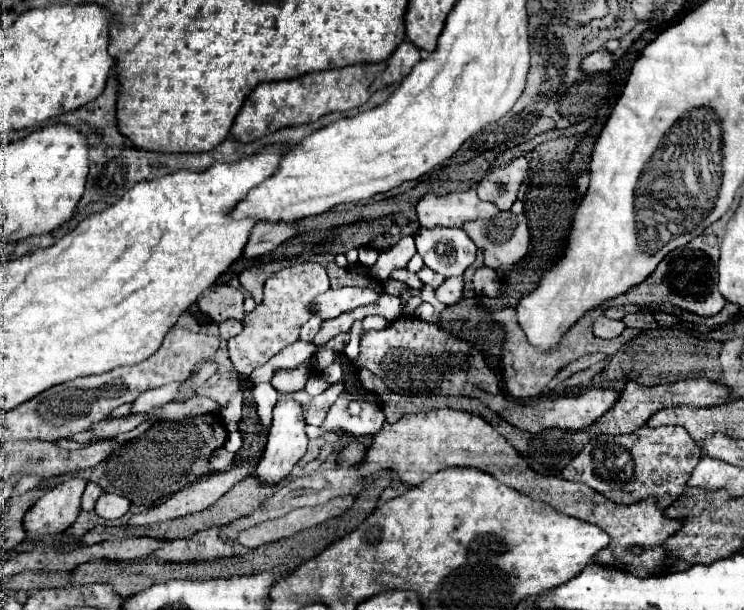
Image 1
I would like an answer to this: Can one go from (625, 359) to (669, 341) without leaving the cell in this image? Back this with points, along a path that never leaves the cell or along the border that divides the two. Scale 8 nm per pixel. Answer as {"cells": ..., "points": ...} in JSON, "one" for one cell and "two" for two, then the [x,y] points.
{"cells":"one","points":[[658,351]]}

